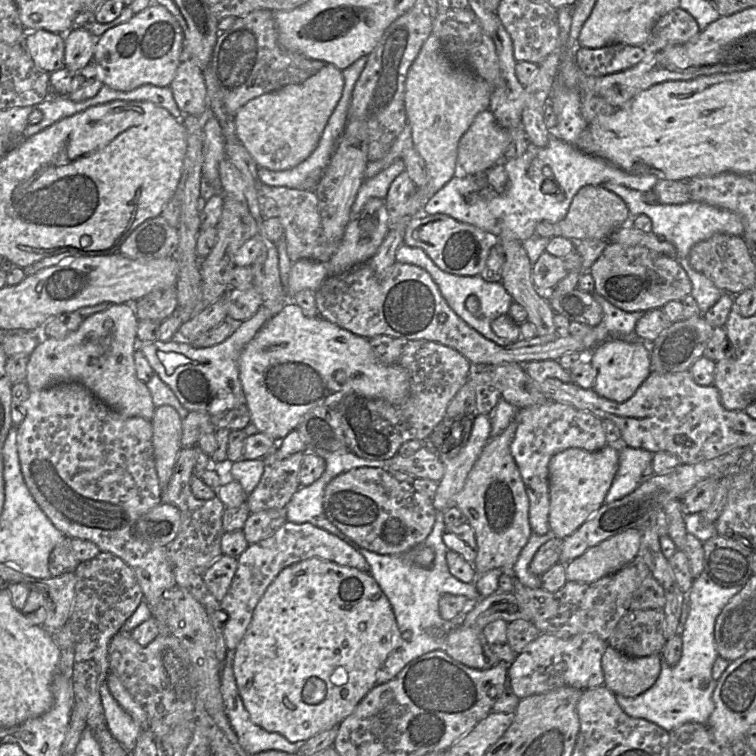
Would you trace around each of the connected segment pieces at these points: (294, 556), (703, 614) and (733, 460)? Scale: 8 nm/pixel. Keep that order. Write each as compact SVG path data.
M286 521L272 536L249 545L237 557L236 572L226 595L220 602L221 609L227 615L223 632L228 651L234 652L243 638L257 603L275 577L284 568L313 557L363 572L370 571L365 558L337 536L310 523L297 524Z
M705 571L693 580L687 593L689 614L682 631L682 652L678 663L669 666L661 657L660 674L649 689L636 697L615 695L625 714L652 722L667 732L689 722L707 724L715 708L712 695L717 680L712 678L712 667L718 657L714 638L716 619L724 606L742 588L740 585L722 587Z
M738 447L713 459L696 464L680 464L666 474L650 476L647 480L641 482L632 493L622 499L609 504L604 503L574 533L563 539L559 563L567 564L589 548L628 529L642 529L649 525L652 514L663 509L668 501L680 500L684 494L704 479L721 478L731 472L739 462L745 449Z

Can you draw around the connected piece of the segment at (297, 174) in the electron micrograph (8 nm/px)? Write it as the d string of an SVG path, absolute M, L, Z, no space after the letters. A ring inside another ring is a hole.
M363 56L353 62L350 66L342 70L344 78L344 87L342 96L337 103L333 113L331 114L327 125L322 133L321 139L315 148L315 150L310 154L310 156L301 162L296 167L284 170L284 171L272 171L265 168L258 168L258 178L259 180L268 186L273 187L288 187L291 189L303 190L303 191L314 191L315 187L319 183L322 174L327 168L334 152L339 143L347 124L348 110L351 102L351 96L354 86L359 79L365 65L368 56Z

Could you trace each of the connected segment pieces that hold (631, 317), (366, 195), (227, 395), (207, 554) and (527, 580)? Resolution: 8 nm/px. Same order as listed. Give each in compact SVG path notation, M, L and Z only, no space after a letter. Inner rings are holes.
M595 291L591 295L602 307L604 315L600 325L608 331L609 337L635 338L636 324L646 311L625 312L612 305Z
M398 158L374 177L365 179L351 207L351 218L361 211L369 199L385 199L391 183L404 170L403 160Z
M261 305L250 319L235 325L234 332L225 341L211 347L196 348L186 341L162 342L157 339L145 342L137 340L137 349L143 352L154 373L170 387L185 409L220 417L229 410L246 404L239 376L239 357L245 345L272 316L271 310ZM160 352L182 354L190 362L168 373L159 360Z
M195 447L181 448L166 488L161 492L161 501L176 506L181 513L181 526L176 538L166 545L167 556L172 566L186 566L198 574L206 569L222 555L221 538L224 534L222 516L225 506L215 496L212 499L197 499L190 487L194 475Z
M547 532L544 535L532 533L526 545L522 548L517 561L512 567L512 574L517 582L529 588L540 588L540 576L531 572L529 565L538 549L548 540L555 538L555 534Z

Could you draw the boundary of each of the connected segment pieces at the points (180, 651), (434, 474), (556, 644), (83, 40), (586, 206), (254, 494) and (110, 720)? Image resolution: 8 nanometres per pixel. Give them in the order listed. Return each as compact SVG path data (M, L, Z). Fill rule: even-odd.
M120 630L108 649L110 672L116 674L131 696L145 709L155 740L167 735L176 725L195 718L195 672L181 641L171 634L158 634L146 645L133 639L131 632Z
M423 445L413 455L408 457L396 454L385 461L385 469L398 469L414 478L429 479L439 483L444 476L444 465L436 452Z
M580 633L568 639L558 638L549 634L540 634L509 665L507 671L508 686L521 700L561 687L587 690L604 685L601 659L607 646L607 641L590 633Z
M73 27L65 34L65 69L71 73L93 62L94 49L99 37L93 36L84 27Z
M601 185L582 187L574 196L564 219L557 223L540 222L535 234L543 238L565 237L574 242L595 239L608 240L619 228L628 225L632 220L625 202L615 193Z
M276 447L264 459L264 471L255 489L247 496L250 513L287 506L300 487L299 471L305 452L277 458Z
M106 681L100 687L100 695L109 731L128 753L132 753L142 729L119 705L111 694Z

